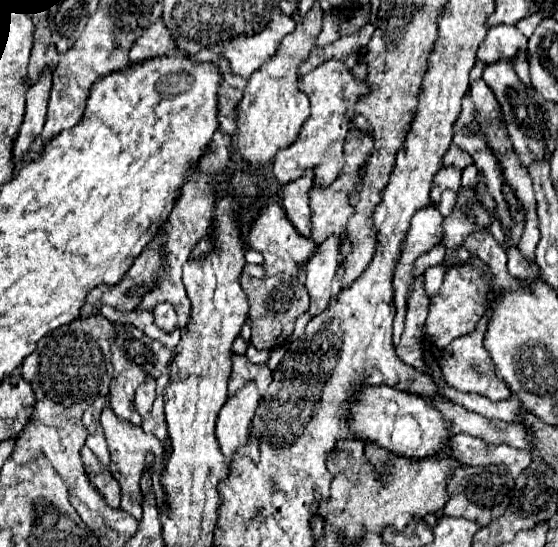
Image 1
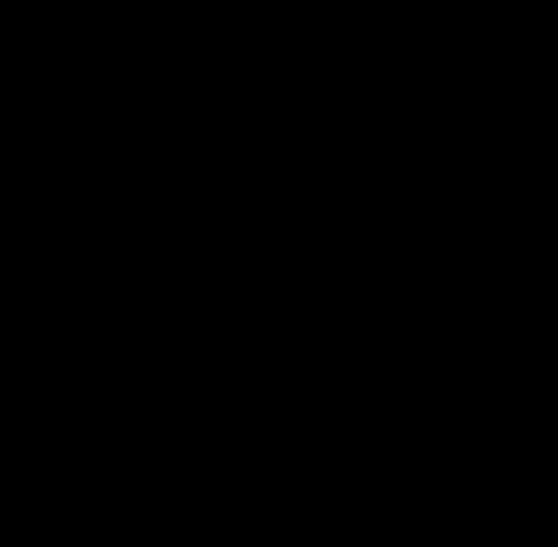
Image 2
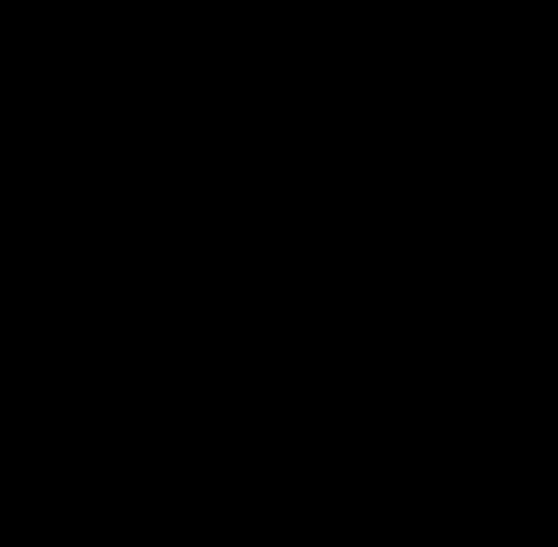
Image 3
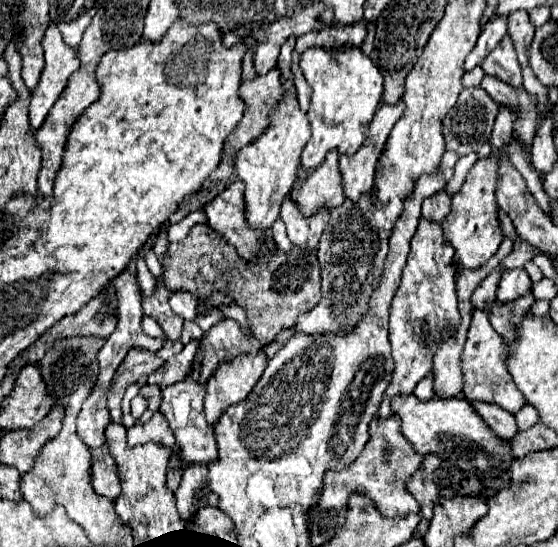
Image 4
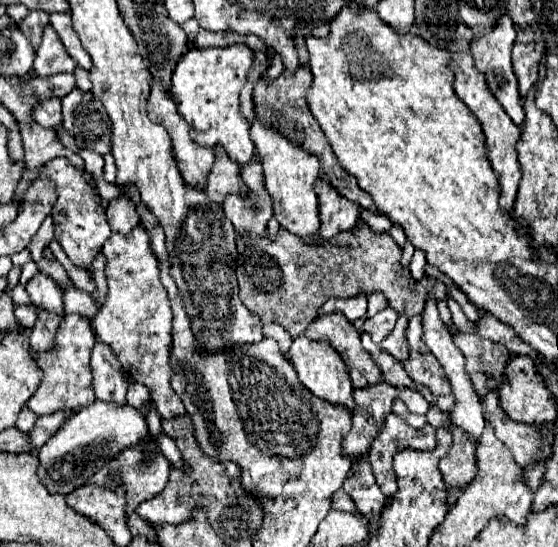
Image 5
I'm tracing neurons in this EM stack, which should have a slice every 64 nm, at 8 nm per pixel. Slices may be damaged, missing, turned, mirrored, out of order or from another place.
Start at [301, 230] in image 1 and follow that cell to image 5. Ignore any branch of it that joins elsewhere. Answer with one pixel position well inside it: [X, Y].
[224, 178]

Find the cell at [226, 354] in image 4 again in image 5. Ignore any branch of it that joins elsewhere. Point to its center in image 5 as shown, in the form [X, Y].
[334, 330]

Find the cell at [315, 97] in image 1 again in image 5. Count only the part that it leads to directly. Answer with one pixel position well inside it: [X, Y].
[206, 85]

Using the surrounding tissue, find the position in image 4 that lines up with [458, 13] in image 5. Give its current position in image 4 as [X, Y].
[99, 13]

